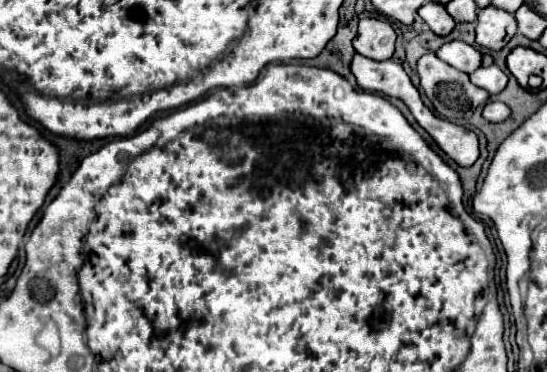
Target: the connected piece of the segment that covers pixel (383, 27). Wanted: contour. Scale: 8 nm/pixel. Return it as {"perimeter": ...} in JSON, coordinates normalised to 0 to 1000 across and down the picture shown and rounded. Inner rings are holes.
{"perimeter":[[[658,51],[654,94],[647,99],[647,132],[673,153],[673,159],[713,159],[720,142],[720,110],[724,89],[709,56],[698,51]]]}

